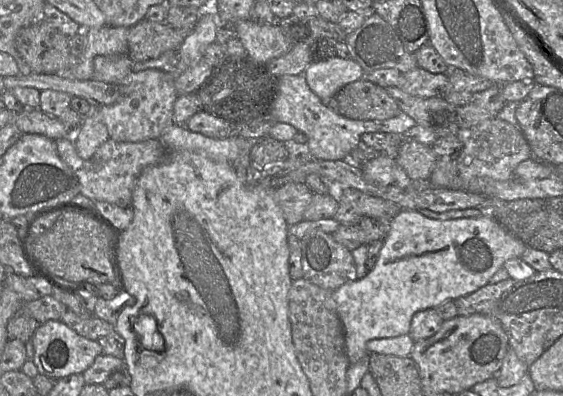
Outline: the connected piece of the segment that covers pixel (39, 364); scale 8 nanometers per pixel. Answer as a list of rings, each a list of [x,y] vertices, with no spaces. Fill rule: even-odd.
[[[49,320],[40,324],[34,332],[32,344],[33,362],[39,374],[53,379],[61,379],[77,373],[82,374],[93,364],[97,356],[103,354],[98,340],[90,340],[79,335],[61,320]]]

